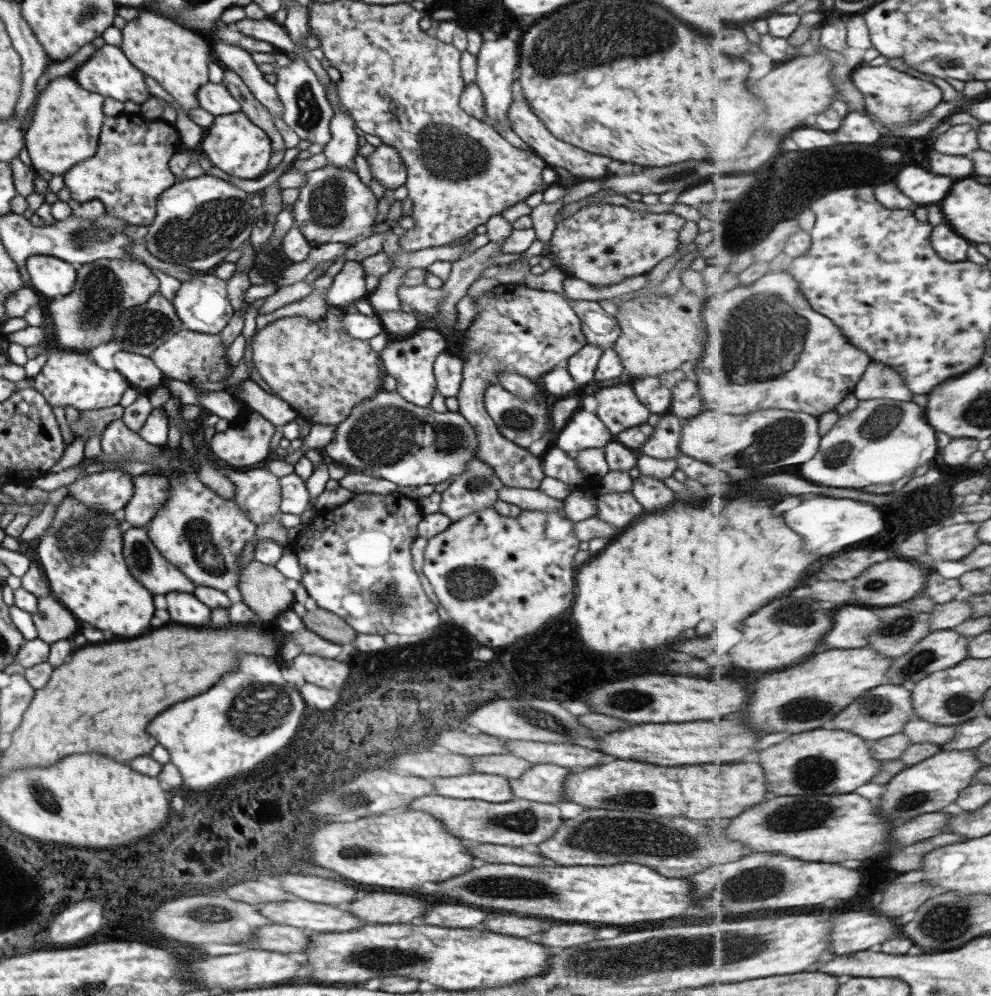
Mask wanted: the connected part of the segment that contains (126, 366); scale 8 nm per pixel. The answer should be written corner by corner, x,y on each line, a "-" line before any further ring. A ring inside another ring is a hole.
118,351
114,354
114,370
117,370
131,385
142,388
165,383
164,374
147,356
134,351

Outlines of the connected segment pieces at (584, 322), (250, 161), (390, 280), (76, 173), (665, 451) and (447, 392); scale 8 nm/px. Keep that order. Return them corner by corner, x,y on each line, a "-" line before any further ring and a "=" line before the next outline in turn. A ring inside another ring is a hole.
569,300
569,305
581,320
581,330
588,344
606,350
610,344
615,344
621,334
617,318
608,314
600,307
598,301
=
241,111
216,117
212,126
206,129
199,149
213,166
240,179
260,179
267,171
271,159
270,137
264,130
254,126
=
392,268
379,278
377,287
367,296
376,314
383,310
400,310
401,300
398,289
401,286
403,274
410,269
412,268
=
128,115
106,118
96,154
70,168
70,172
64,174
64,183
76,202
100,201
104,211
109,211
114,218
121,218
130,225
149,226
157,213
158,197
176,182
168,162
182,142
174,125
163,120
145,120
146,124
134,122
=
672,412
660,416
650,438
641,446
652,458
671,459
679,456
679,442
684,421
=
448,350
442,351
435,360
433,373
437,391
442,396
457,396
463,379
463,360
458,355

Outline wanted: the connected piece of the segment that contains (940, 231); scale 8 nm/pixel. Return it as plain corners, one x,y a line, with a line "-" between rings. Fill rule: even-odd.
941,224
934,228
933,243
938,254
950,262
968,260
968,250
974,245
948,224

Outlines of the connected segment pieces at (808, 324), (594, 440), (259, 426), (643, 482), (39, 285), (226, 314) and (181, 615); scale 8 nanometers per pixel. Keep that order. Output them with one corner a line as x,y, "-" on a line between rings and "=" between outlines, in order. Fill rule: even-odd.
787,262
784,267
767,273
752,284
732,286
728,298
707,311
704,317
708,326
706,349
696,360
695,368
704,411
749,415
766,409
782,409
807,412
819,417
826,412
836,411
836,406
848,394
856,394
857,386
869,370
873,358
869,352
849,341
837,321
818,312
813,304
810,304
809,297
802,290
801,282
791,274
790,267
-
722,346
726,348
724,356
720,352
=
575,412
561,429
556,447
569,454
587,448
602,448
612,440
613,434
594,412
=
245,403
241,414
236,416
226,431
216,433
210,442
213,454
220,458
220,461
232,468
239,466
252,466
258,464
264,459
268,459
272,450
270,448
270,440
276,432
277,427
274,426
266,417
259,412
251,410
=
642,473
633,480
630,491
646,511
662,510
675,501
675,492
664,485
663,479
=
52,255
29,256
25,267
32,287
54,298
70,294
77,279
77,266
=
198,273
190,280
181,282
181,287
171,301
178,318
187,330
218,335
228,325
235,311
228,298
226,281
216,277
213,273
=
170,592
166,594
168,612
172,620
186,626
208,626
210,624
211,608
202,604
194,594
186,592

